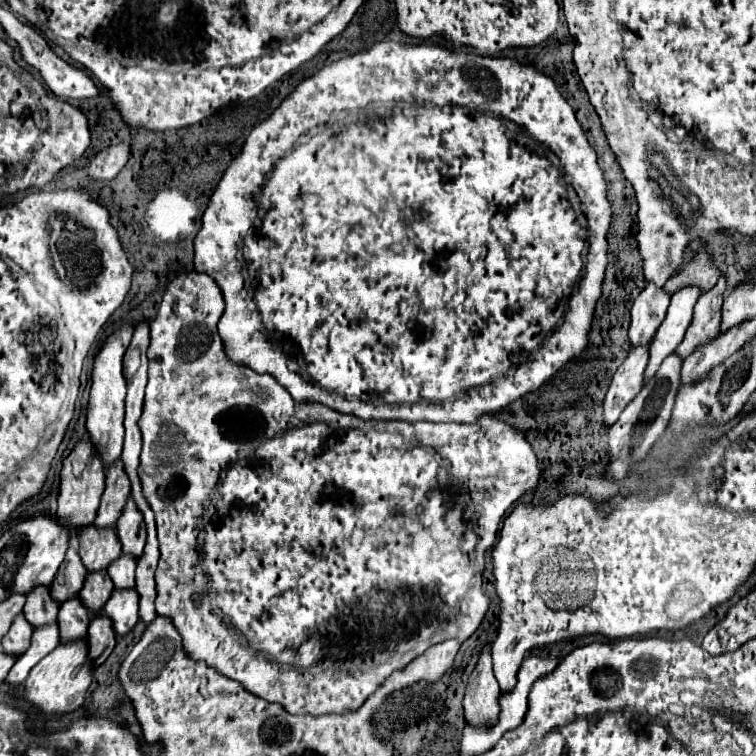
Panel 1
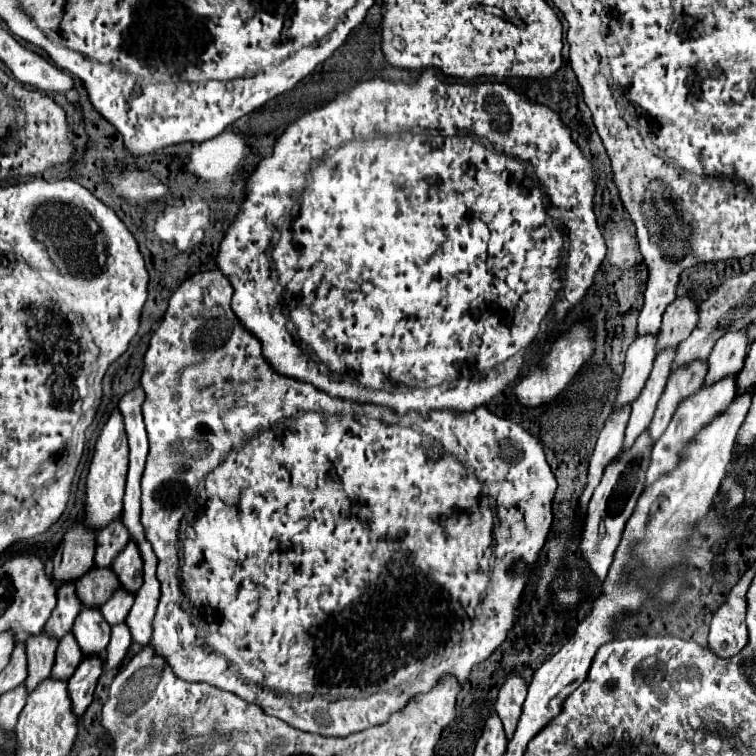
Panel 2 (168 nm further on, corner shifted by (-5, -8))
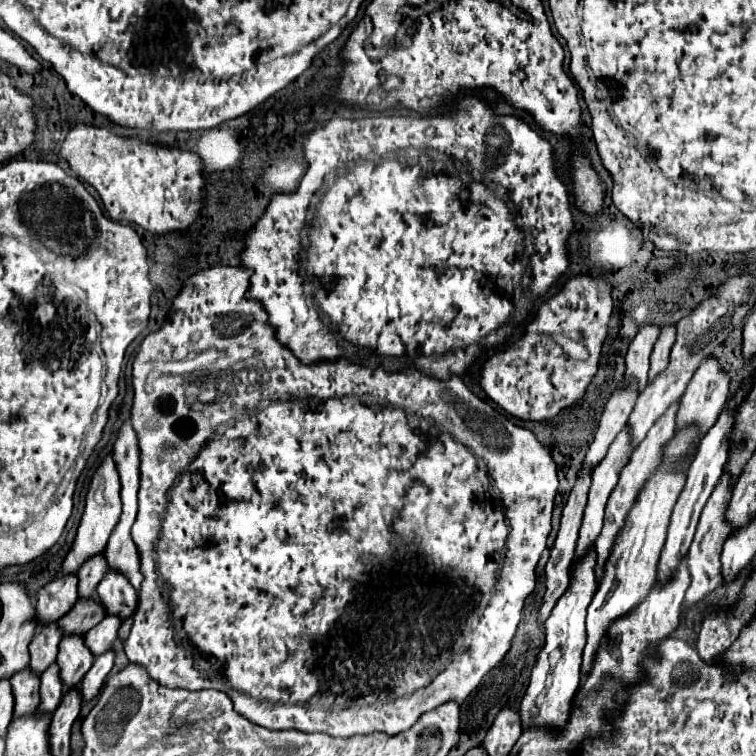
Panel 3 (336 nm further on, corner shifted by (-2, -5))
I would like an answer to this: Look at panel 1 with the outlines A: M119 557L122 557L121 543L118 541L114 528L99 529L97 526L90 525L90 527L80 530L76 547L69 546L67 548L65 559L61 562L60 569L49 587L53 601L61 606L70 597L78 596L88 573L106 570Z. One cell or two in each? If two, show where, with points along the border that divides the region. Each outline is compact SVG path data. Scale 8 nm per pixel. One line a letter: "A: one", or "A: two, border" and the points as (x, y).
A: two, border (76, 546), (81, 564), (88, 572)

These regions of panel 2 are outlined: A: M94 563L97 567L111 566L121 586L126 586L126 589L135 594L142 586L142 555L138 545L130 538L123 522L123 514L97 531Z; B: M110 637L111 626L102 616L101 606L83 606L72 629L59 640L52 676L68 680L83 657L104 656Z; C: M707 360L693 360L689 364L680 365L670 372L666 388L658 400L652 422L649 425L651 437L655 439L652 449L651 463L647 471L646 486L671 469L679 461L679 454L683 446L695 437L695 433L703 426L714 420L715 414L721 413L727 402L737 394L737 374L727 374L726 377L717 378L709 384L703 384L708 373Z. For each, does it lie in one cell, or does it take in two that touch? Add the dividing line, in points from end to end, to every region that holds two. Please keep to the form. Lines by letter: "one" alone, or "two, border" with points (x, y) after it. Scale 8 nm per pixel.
A: two, border (131, 540), (117, 553), (110, 563), (111, 565)
B: two, border (71, 629), (77, 645), (85, 655)
C: two, border (703, 384), (677, 404), (665, 430), (655, 440)

